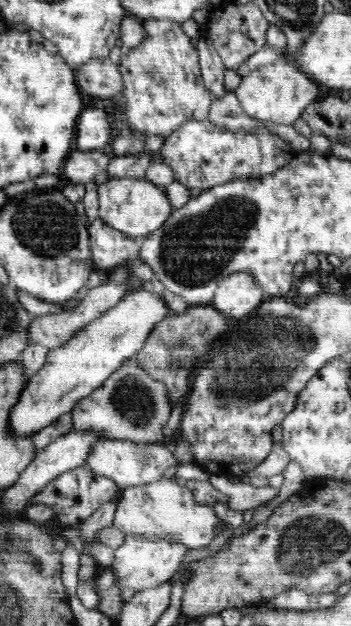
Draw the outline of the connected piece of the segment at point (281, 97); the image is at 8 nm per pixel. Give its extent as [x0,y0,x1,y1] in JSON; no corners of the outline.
[234,58,321,126]

